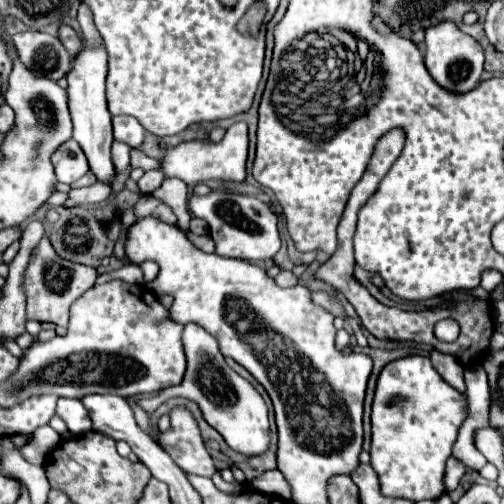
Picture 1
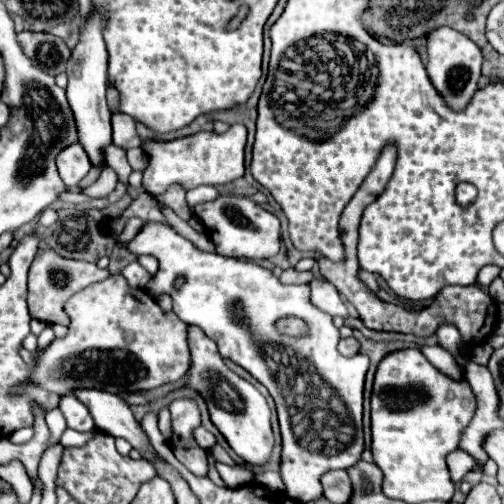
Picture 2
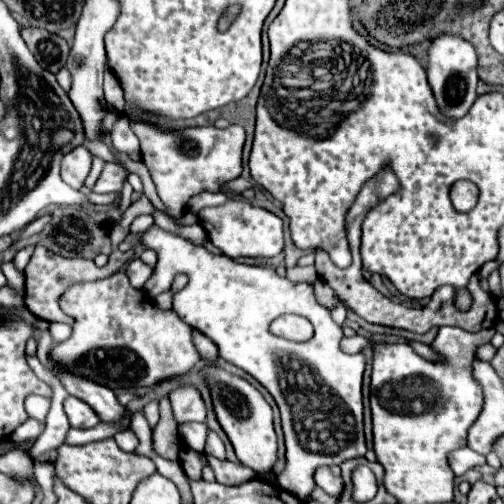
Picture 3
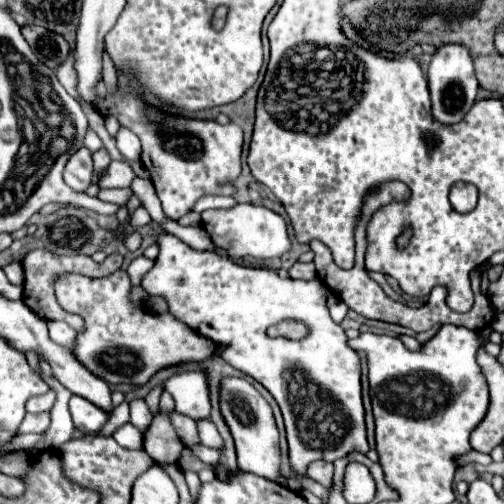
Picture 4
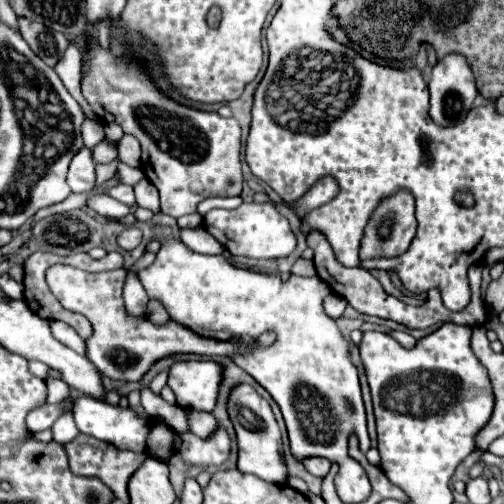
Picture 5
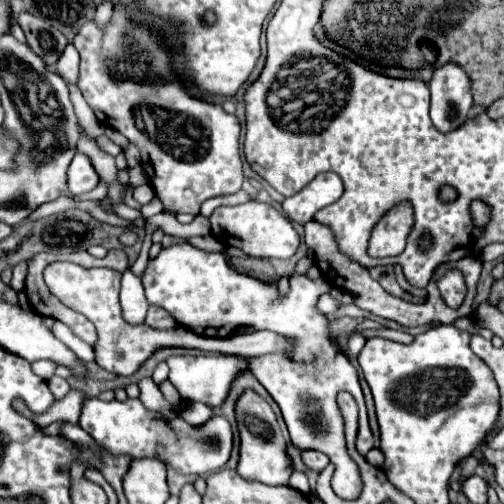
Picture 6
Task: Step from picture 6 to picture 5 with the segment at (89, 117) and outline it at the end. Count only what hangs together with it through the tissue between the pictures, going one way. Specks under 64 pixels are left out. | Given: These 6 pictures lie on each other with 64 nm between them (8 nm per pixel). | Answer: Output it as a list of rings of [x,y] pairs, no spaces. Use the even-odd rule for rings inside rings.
[[[86,118],[84,126],[82,126],[82,138],[84,138],[84,146],[92,150],[98,142],[104,140],[104,128]]]

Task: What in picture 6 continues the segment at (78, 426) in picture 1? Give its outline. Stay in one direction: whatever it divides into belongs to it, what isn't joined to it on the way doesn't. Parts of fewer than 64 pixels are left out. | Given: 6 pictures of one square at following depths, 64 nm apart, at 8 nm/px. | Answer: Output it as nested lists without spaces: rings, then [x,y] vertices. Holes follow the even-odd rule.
[[[86,398],[78,418],[78,426],[114,456],[130,454],[134,458],[160,458],[182,474],[206,476],[210,470],[222,468],[228,462],[232,450],[232,430],[226,418],[214,416],[204,426],[194,428],[184,420],[166,422],[162,416],[150,414],[140,400],[130,398],[126,402],[104,402],[100,398]]]

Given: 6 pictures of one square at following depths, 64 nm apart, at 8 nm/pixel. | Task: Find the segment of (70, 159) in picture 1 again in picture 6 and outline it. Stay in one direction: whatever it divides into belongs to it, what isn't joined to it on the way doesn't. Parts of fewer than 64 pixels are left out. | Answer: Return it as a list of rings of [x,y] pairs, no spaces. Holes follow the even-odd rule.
[[[76,154],[70,168],[68,168],[68,188],[70,194],[82,194],[94,189],[100,179],[96,170],[92,168],[92,162],[84,154]]]

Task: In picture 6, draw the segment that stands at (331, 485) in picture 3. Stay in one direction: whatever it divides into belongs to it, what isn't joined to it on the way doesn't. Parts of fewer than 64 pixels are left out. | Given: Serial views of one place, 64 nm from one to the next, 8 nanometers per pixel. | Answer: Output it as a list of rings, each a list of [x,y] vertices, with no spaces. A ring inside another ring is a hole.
[[[314,450],[302,452],[302,460],[304,460],[304,464],[306,464],[310,470],[316,470],[316,472],[322,472],[322,470],[330,464],[330,460],[328,460],[326,454],[314,452]]]

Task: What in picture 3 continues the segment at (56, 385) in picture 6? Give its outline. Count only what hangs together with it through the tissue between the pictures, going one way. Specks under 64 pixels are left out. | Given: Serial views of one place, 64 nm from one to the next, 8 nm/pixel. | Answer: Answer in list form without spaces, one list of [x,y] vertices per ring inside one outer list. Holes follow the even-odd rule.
[[[28,396],[26,398],[26,412],[28,412],[30,418],[34,418],[38,422],[44,422],[48,408],[50,408],[48,398],[42,398],[42,396]]]

